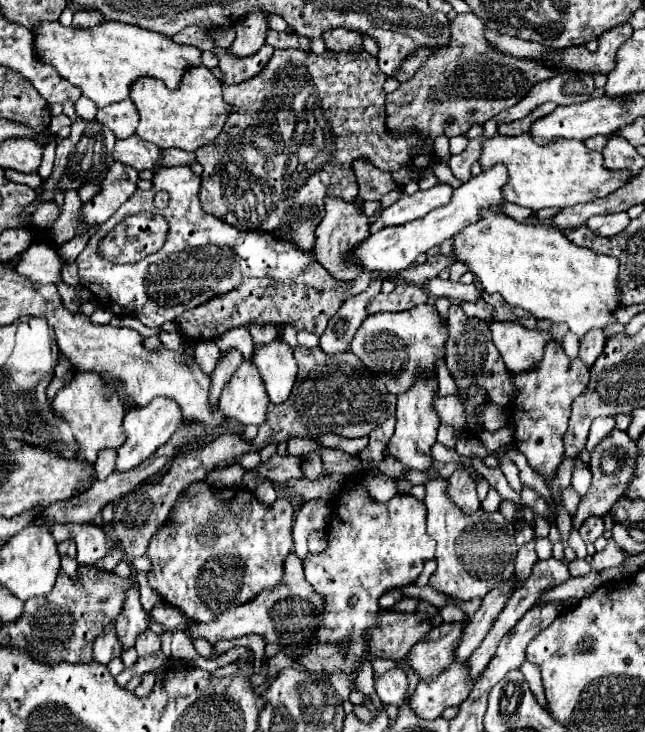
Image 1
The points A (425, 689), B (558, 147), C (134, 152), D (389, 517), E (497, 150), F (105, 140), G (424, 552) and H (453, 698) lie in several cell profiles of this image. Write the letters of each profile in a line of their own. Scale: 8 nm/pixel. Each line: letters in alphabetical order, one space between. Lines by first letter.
A H
B E
C
D G
F

